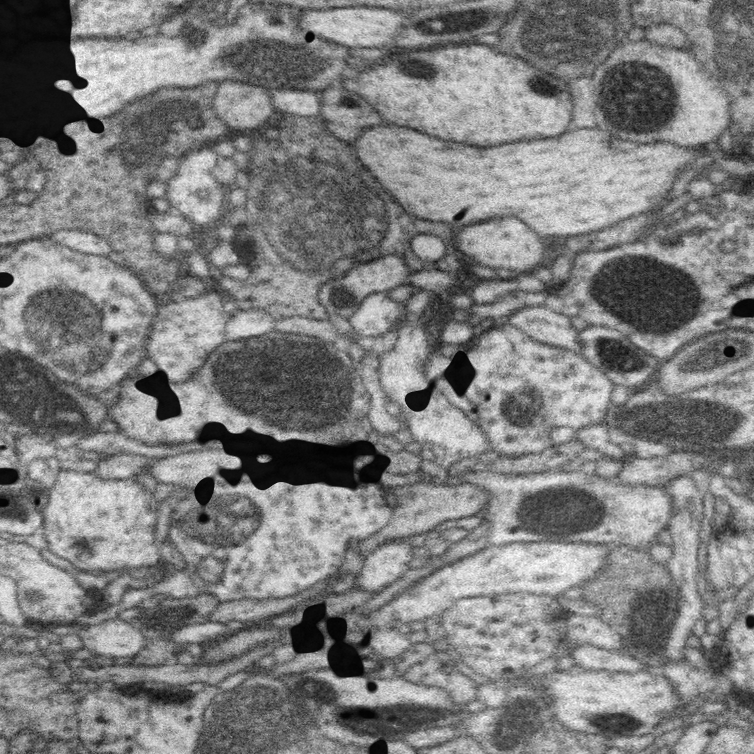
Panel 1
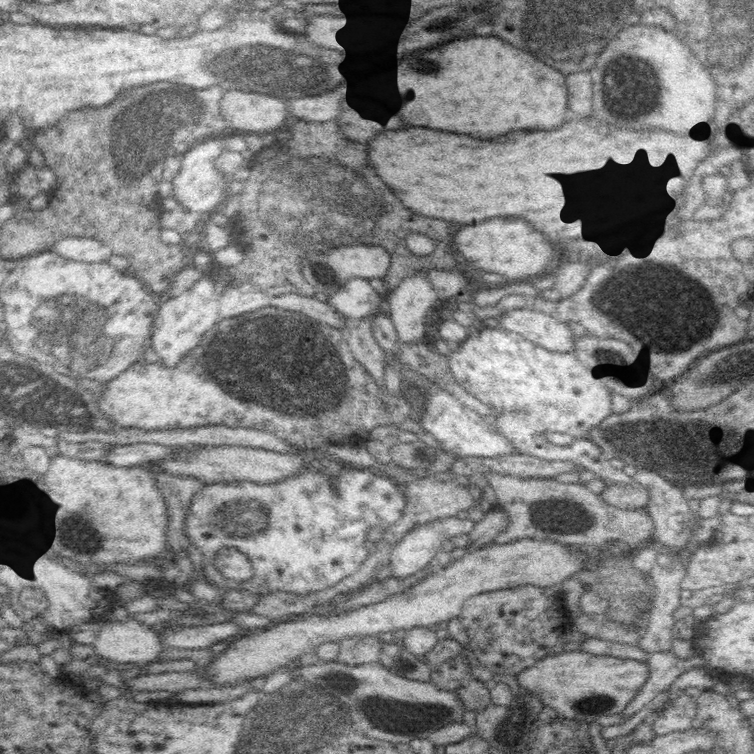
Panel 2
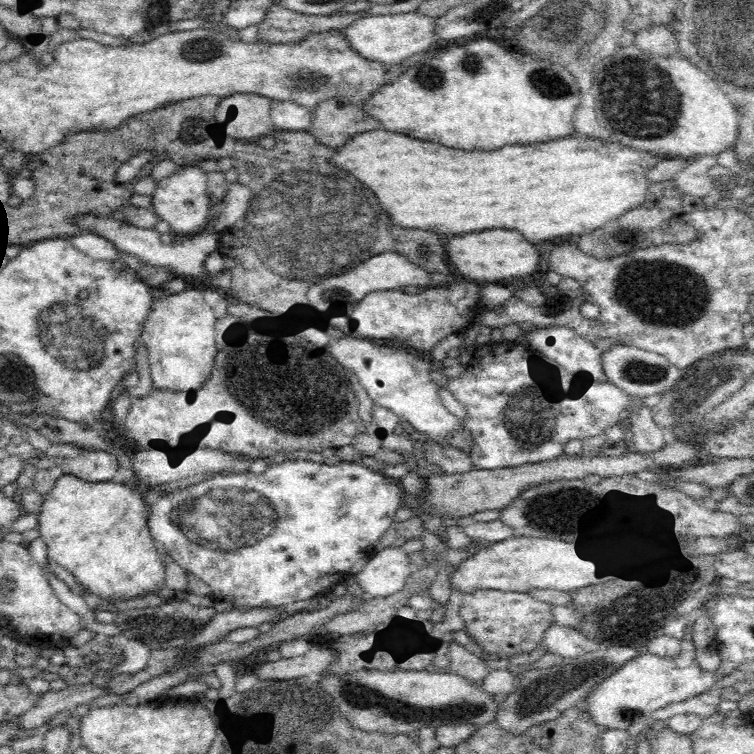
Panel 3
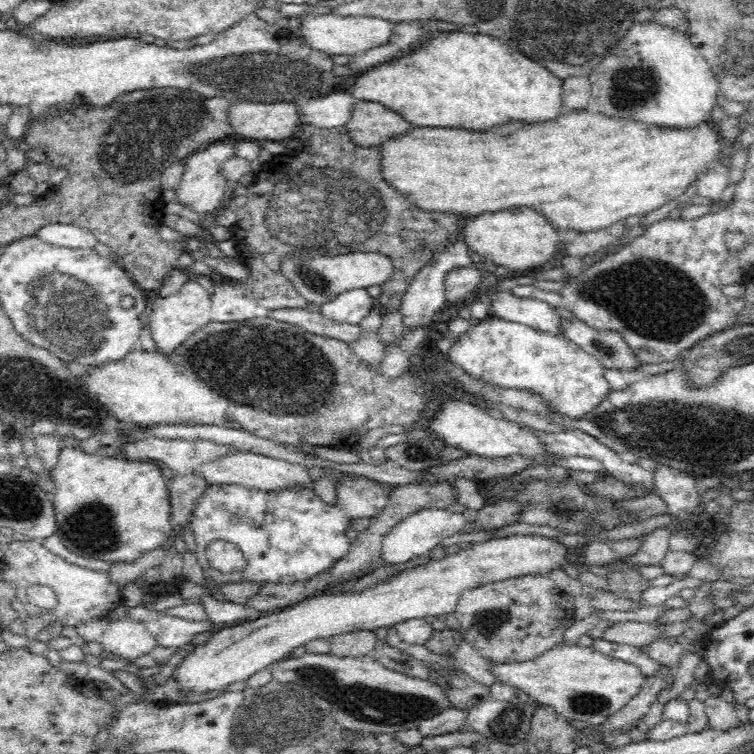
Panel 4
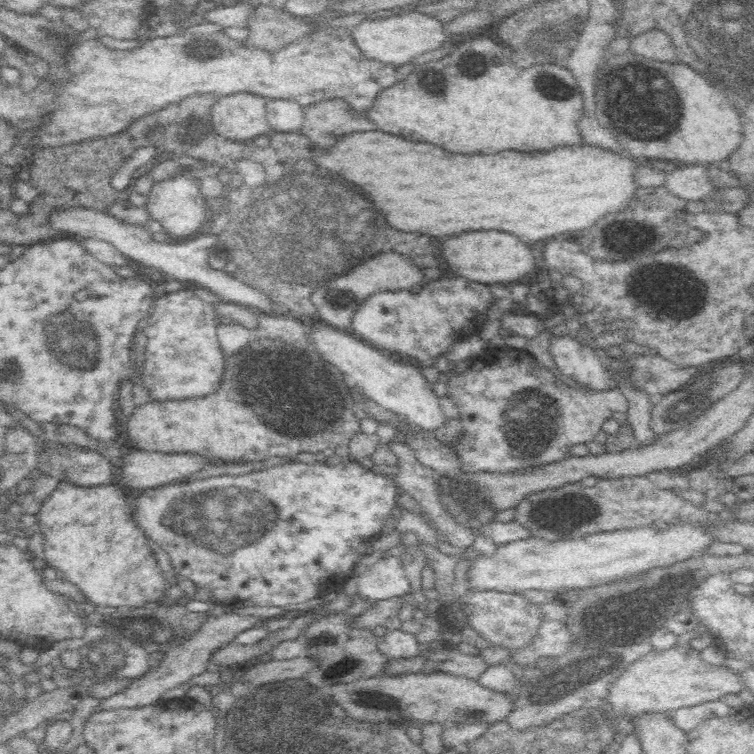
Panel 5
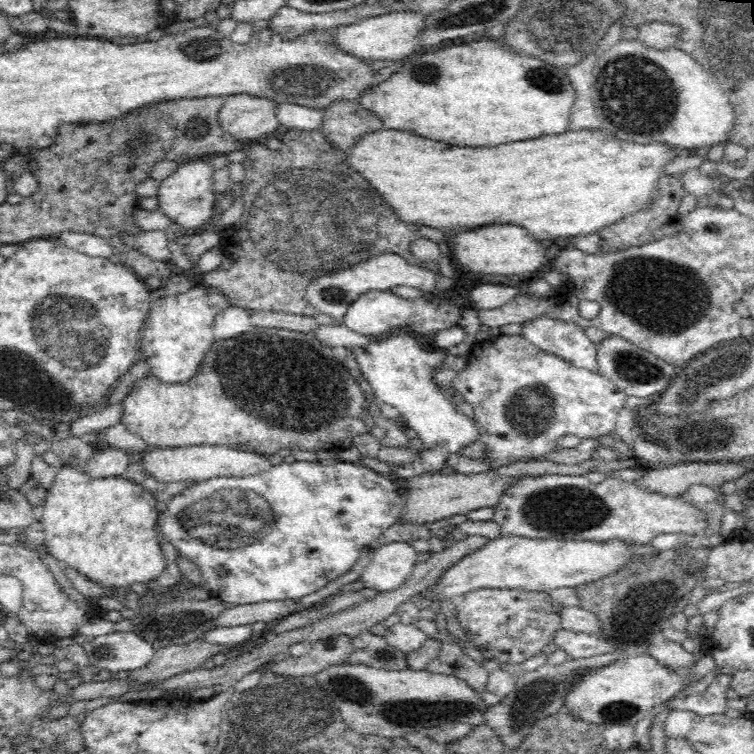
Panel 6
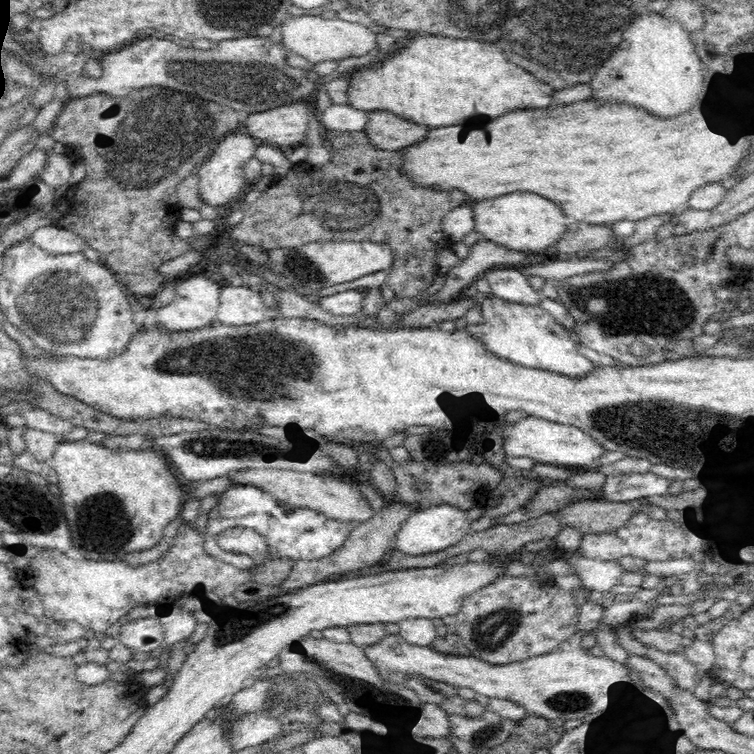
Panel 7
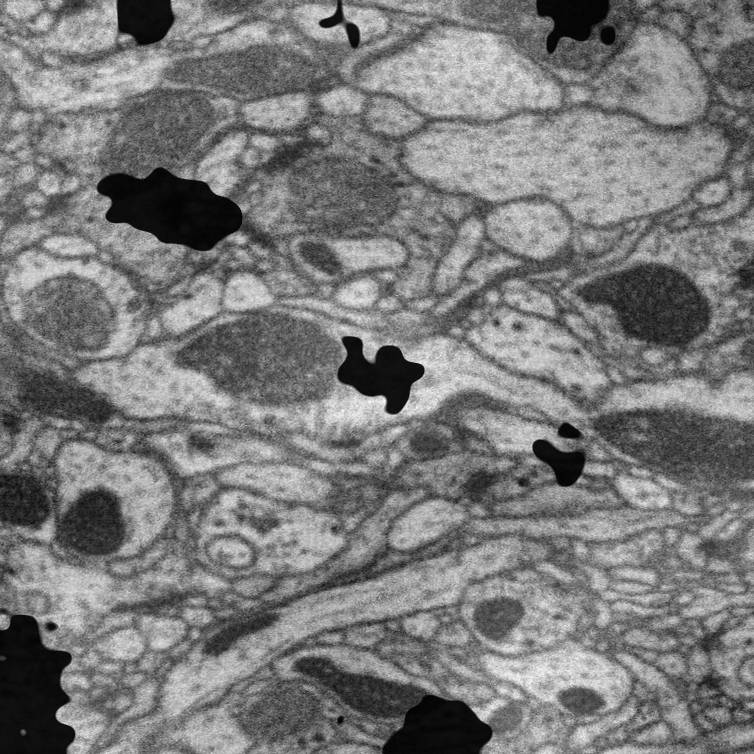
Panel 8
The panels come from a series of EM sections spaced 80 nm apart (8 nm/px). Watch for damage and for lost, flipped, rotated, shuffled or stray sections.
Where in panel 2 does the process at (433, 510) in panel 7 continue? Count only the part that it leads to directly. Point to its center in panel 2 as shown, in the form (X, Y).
(417, 549)

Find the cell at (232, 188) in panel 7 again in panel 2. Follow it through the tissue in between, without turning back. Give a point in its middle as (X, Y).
(200, 187)

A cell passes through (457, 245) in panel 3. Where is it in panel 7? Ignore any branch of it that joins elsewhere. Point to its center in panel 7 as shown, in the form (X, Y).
(526, 222)

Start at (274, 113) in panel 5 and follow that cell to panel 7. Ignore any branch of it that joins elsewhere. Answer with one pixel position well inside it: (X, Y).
(336, 117)

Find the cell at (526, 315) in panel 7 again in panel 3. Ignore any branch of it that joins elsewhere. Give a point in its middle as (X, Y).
(522, 408)

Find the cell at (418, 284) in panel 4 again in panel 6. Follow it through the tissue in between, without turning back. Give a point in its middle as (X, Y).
(399, 366)

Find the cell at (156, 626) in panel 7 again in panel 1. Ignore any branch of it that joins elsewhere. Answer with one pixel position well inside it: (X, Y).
(114, 638)

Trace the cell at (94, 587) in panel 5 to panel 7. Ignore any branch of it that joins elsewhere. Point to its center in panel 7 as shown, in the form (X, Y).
(115, 501)

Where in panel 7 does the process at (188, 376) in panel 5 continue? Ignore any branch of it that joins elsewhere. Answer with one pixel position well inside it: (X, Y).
(195, 304)

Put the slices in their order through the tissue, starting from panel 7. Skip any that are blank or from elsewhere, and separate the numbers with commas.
7, 8, 4, 2, 1, 6, 3, 5

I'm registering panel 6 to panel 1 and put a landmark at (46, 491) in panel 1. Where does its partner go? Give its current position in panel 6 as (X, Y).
(48, 483)

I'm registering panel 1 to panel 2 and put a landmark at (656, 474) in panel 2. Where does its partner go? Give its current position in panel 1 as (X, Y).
(661, 449)

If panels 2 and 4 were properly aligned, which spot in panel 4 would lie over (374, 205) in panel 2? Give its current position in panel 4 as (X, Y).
(377, 212)

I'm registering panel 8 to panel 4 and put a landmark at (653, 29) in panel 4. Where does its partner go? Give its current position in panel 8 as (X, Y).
(653, 36)

